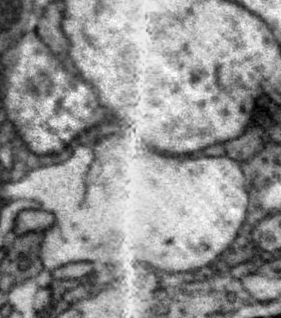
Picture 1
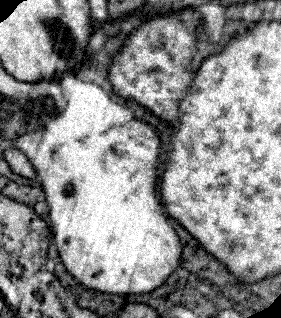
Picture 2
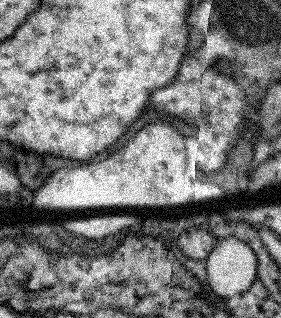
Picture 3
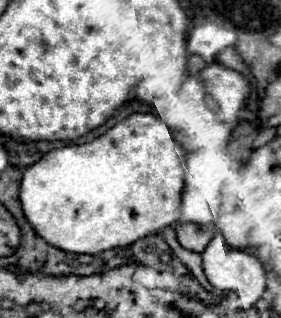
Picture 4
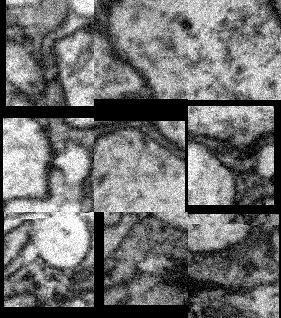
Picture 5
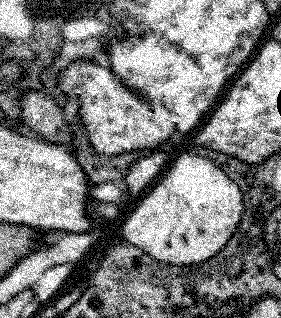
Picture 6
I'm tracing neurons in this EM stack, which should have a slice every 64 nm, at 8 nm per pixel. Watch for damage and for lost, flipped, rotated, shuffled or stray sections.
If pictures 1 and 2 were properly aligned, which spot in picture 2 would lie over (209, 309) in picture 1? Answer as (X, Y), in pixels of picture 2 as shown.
(45, 308)

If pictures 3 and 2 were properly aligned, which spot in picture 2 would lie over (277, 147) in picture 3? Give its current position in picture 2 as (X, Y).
(97, 21)

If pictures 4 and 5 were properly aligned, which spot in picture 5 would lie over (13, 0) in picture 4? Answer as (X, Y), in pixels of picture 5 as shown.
(265, 0)

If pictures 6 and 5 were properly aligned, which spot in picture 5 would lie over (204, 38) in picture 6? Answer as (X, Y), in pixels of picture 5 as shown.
(207, 12)

